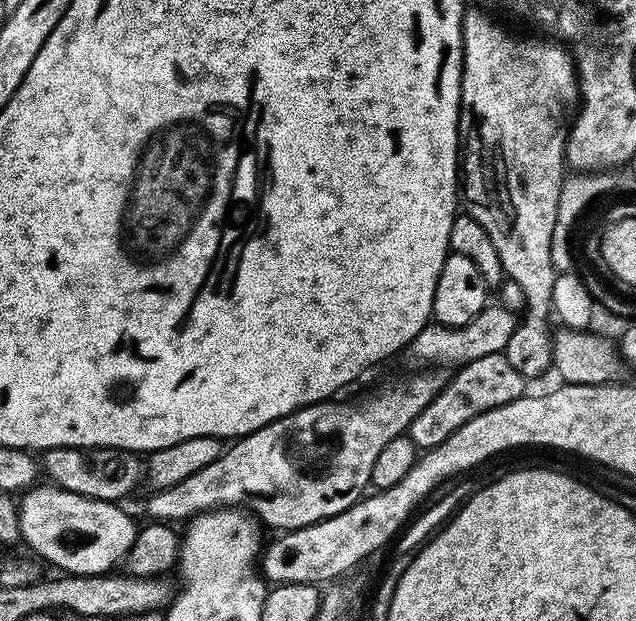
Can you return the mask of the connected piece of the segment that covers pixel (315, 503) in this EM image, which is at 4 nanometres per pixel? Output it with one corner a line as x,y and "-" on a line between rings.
440,369
418,370
418,374
405,374
383,383
366,398
303,406
236,439
222,449
219,460
211,460
195,476
187,476
187,480
179,480
179,484
166,490
153,490
145,502
148,517
155,522
178,524
208,510
244,508
266,527
288,532
302,530
351,508
366,493
379,452
391,440
402,437
415,416
445,386
447,378

